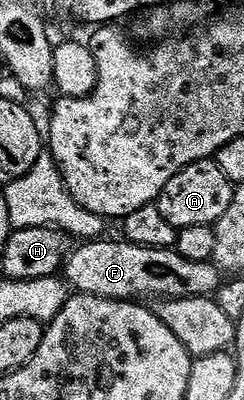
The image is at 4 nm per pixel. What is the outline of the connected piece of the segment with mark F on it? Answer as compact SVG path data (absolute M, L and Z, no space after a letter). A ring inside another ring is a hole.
M101 237L84 241L69 254L62 275L67 286L81 295L97 295L103 299L149 301L182 297L215 296L222 282L222 272L211 261L186 261L175 249L163 251L134 245L127 241L107 243Z

